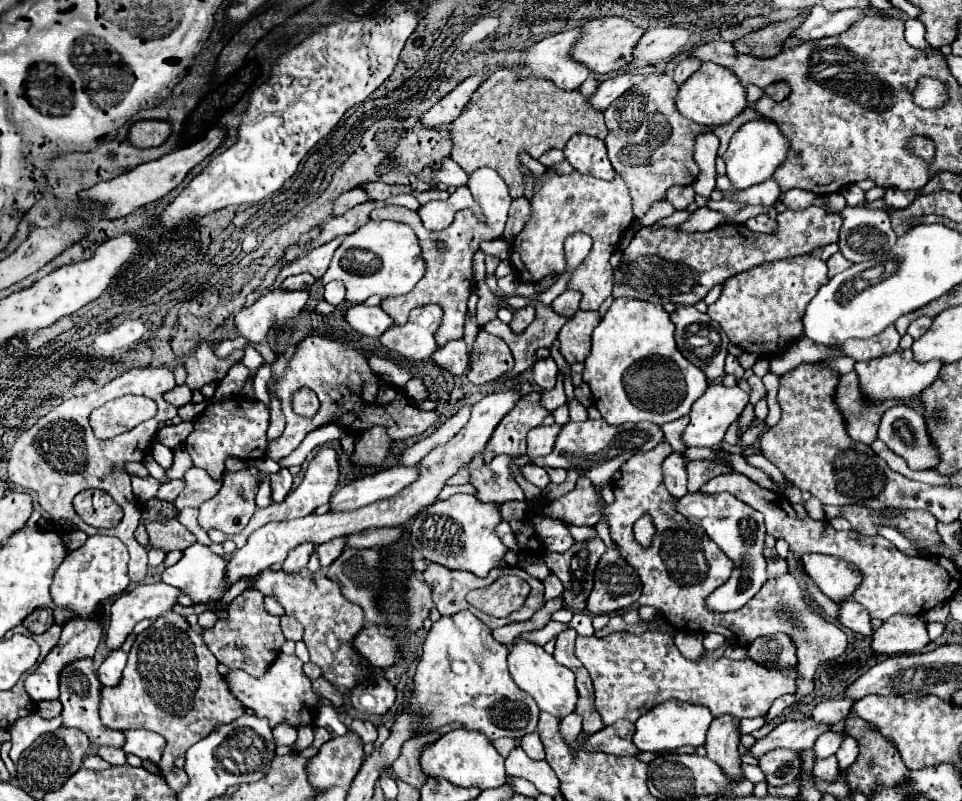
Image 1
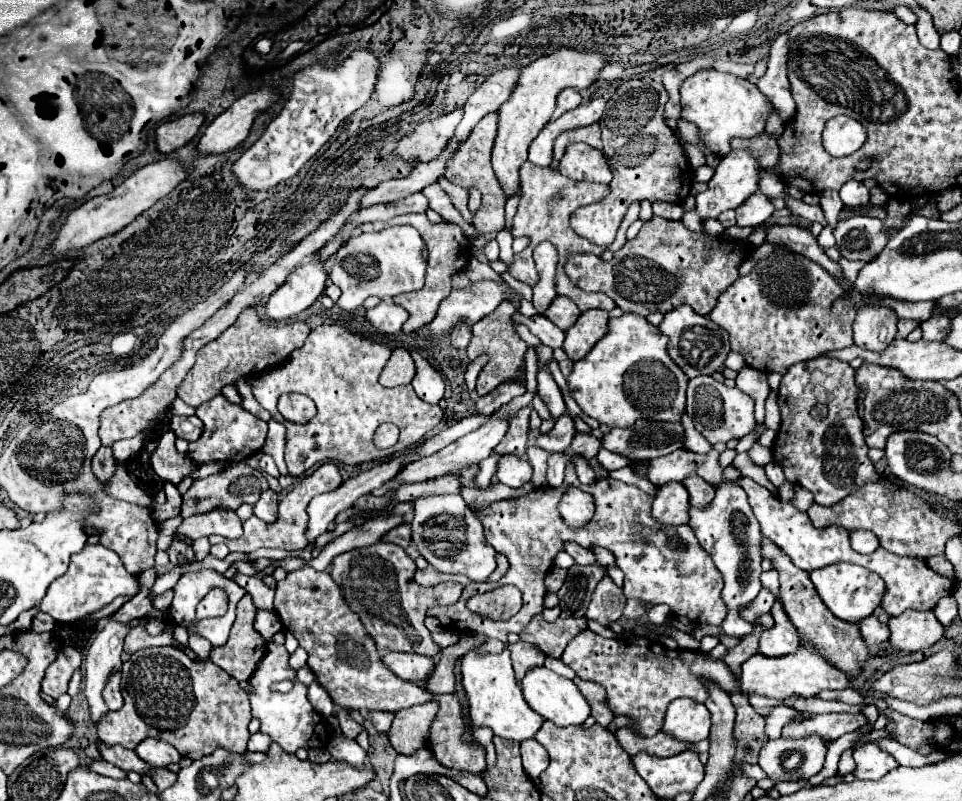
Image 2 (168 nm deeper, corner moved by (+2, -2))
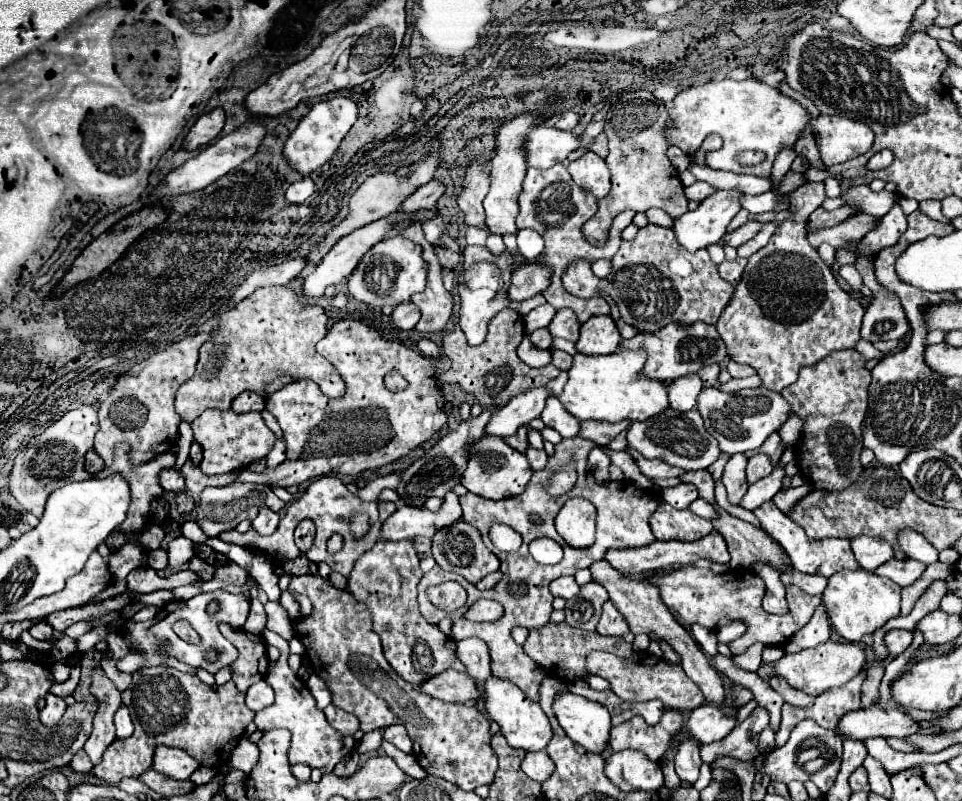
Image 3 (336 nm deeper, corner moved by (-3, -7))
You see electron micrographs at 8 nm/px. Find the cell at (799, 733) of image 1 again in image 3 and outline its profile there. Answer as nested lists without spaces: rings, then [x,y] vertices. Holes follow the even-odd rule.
[[[875,706],[849,712],[835,726],[835,734],[853,740],[865,740],[871,736],[907,738],[917,730],[919,728],[915,720],[911,720],[905,712],[895,708],[875,708]]]

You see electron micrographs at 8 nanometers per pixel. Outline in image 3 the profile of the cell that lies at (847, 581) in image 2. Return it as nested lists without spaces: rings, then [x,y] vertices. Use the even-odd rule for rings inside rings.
[[[865,570],[837,572],[835,576],[829,578],[829,584],[823,592],[823,606],[829,612],[833,628],[847,642],[859,642],[861,638],[879,630],[887,620],[899,614],[899,604],[901,604],[901,588],[887,578],[879,578]]]

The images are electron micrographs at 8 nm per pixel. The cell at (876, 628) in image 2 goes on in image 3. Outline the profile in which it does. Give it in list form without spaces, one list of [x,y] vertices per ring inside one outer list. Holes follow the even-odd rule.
[[[889,630],[887,634],[885,634],[885,646],[887,646],[887,650],[889,650],[889,654],[891,656],[899,656],[901,652],[905,652],[905,648],[911,644],[911,640],[913,640],[913,632],[909,632],[909,630]]]

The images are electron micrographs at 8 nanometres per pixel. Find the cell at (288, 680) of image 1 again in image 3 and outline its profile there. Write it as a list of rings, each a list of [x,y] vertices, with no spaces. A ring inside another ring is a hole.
[[[267,630],[265,640],[281,650],[279,660],[269,664],[269,672],[265,676],[265,682],[271,684],[275,690],[275,702],[273,706],[255,712],[255,724],[259,730],[275,730],[275,728],[285,728],[291,732],[291,748],[289,748],[289,762],[291,764],[307,764],[311,768],[319,768],[321,772],[331,772],[335,764],[347,756],[351,750],[355,750],[355,740],[351,736],[341,736],[331,724],[327,722],[325,714],[315,708],[315,700],[305,686],[305,682],[299,682],[299,674],[291,670],[287,664],[289,658],[289,644],[283,640],[279,634]]]

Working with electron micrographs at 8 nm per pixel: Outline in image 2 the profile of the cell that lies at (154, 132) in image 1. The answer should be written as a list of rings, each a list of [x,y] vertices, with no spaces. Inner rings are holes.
[[[192,113],[192,115],[184,115],[184,117],[178,117],[174,121],[168,121],[168,123],[162,123],[158,129],[156,129],[156,145],[162,153],[172,153],[180,147],[184,147],[186,143],[190,143],[200,125],[204,123],[206,115],[204,113]]]

